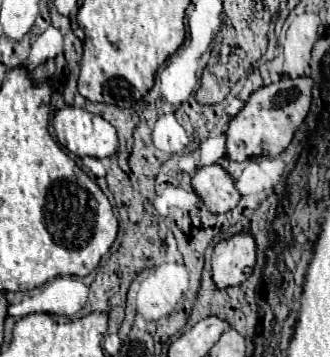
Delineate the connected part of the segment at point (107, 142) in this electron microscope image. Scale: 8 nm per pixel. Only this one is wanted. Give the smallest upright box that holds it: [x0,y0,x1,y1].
[53,107,119,157]

